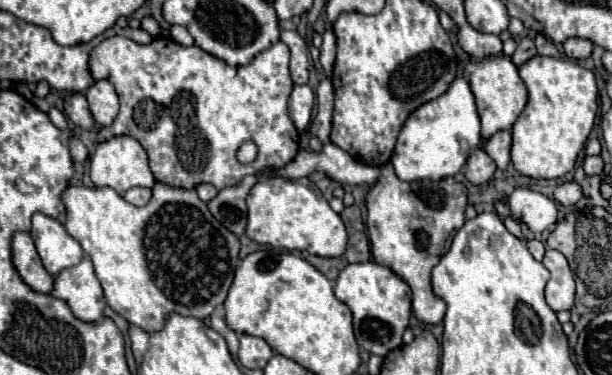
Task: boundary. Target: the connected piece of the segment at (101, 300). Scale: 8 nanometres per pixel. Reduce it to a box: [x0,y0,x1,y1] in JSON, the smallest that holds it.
[53,257,105,321]

